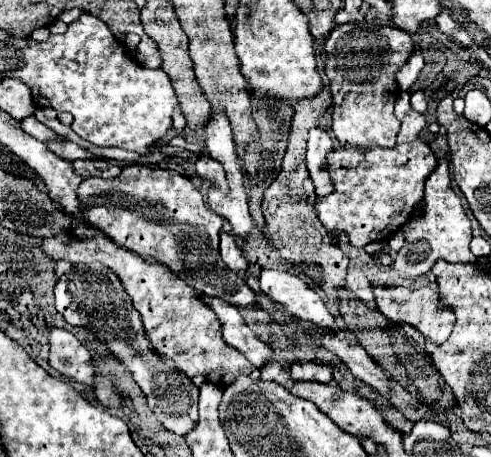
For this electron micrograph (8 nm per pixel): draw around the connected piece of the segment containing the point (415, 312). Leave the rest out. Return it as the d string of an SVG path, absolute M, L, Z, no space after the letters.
M372 285L372 291L374 291L374 301L376 301L376 307L378 311L394 321L394 323L406 323L406 325L412 325L412 327L418 327L422 331L422 335L432 343L444 343L450 333L452 333L452 327L454 327L454 311L448 309L448 307L440 307L440 295L438 291L434 291L432 287L420 287L420 289L410 289L410 287L386 287L386 285Z

